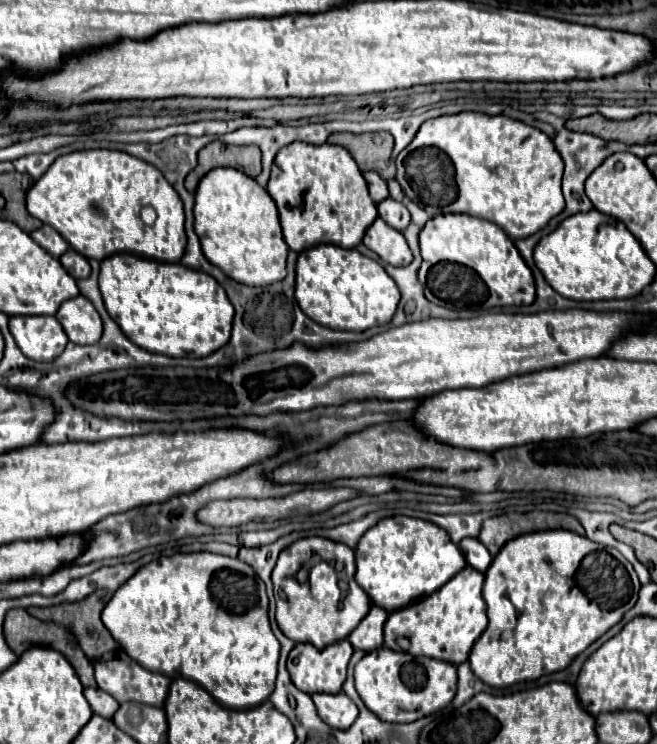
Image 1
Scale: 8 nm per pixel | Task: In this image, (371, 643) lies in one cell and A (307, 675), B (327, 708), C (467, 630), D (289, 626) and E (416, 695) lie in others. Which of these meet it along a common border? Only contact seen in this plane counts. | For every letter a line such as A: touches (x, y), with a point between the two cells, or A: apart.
A: touches (351, 643)
B: apart
C: touches (383, 628)
D: touches (360, 621)
E: touches (374, 649)

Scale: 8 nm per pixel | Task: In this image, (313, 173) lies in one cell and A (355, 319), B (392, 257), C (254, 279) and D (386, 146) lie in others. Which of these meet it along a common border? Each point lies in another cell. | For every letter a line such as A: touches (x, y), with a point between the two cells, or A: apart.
A: touches (328, 243)
B: touches (367, 228)
C: touches (278, 216)
D: touches (349, 153)

